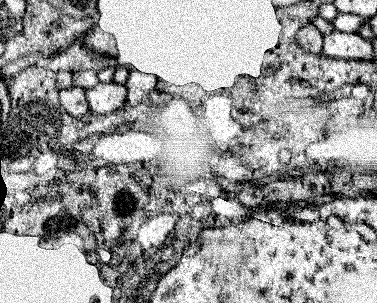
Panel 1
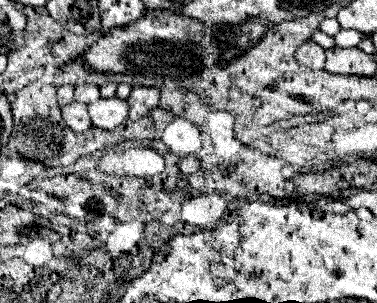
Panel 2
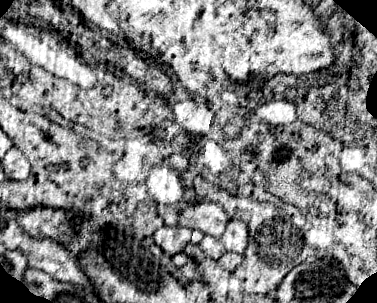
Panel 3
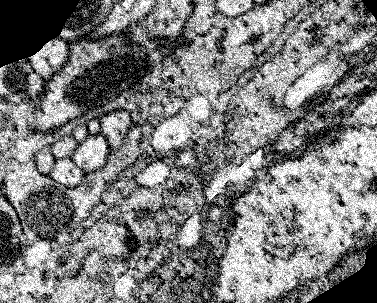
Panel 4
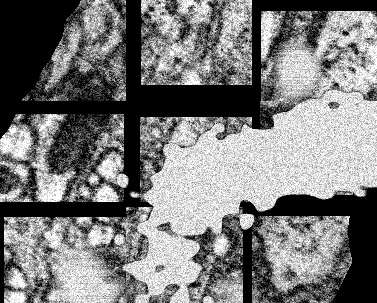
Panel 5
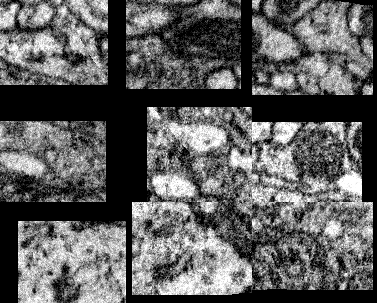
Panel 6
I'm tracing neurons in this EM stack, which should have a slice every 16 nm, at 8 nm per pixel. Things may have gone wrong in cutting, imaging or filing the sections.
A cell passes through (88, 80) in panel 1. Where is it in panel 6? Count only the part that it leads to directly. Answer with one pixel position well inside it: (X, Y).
(284, 81)

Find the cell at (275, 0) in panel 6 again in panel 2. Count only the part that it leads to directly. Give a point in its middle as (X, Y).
(72, 8)

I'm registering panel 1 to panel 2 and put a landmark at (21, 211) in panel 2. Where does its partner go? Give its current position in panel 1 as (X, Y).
(51, 203)

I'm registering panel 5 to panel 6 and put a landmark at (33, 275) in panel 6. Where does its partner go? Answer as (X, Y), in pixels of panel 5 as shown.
(376, 68)

